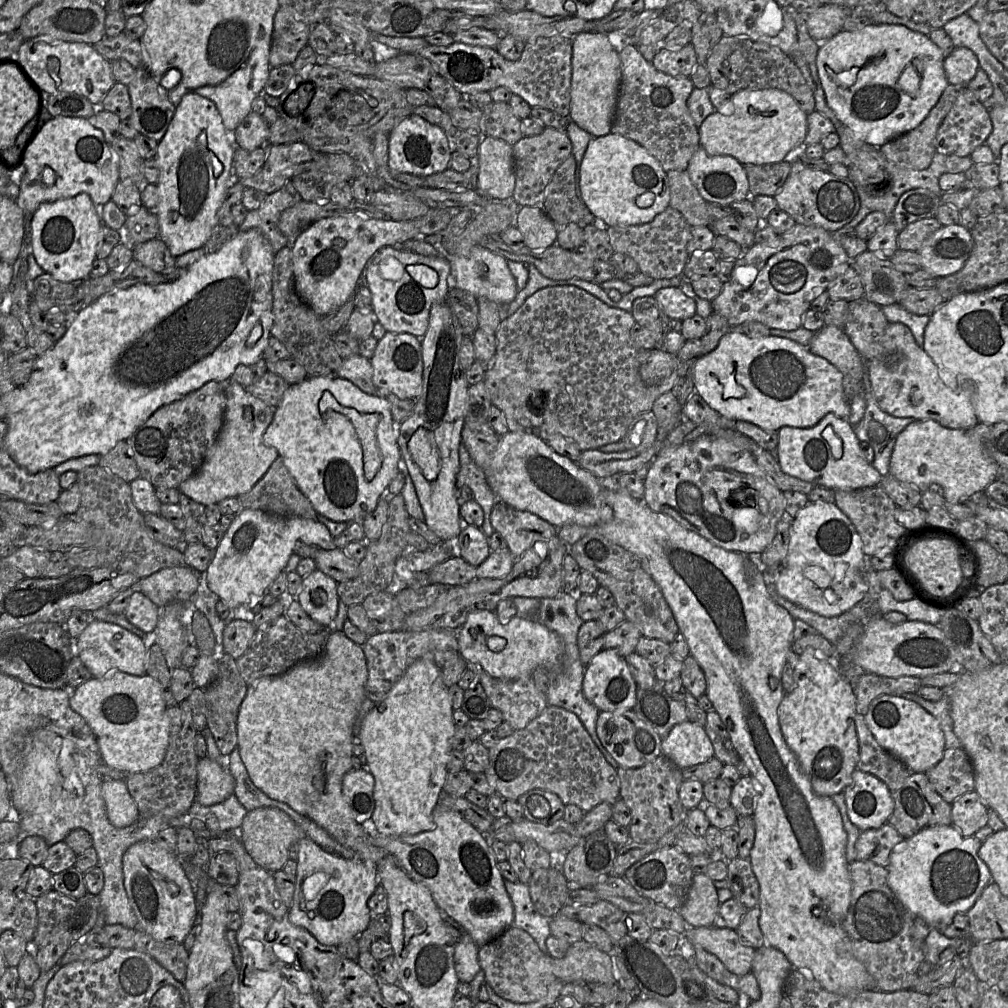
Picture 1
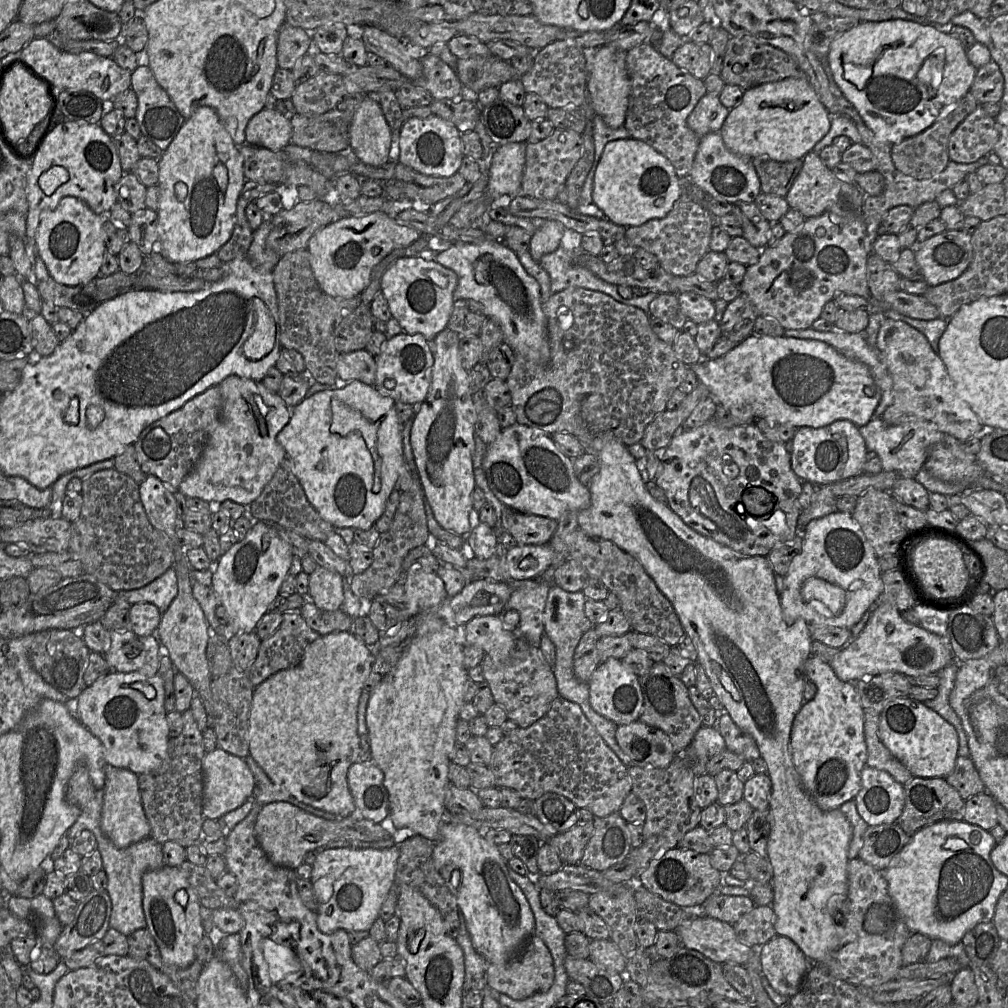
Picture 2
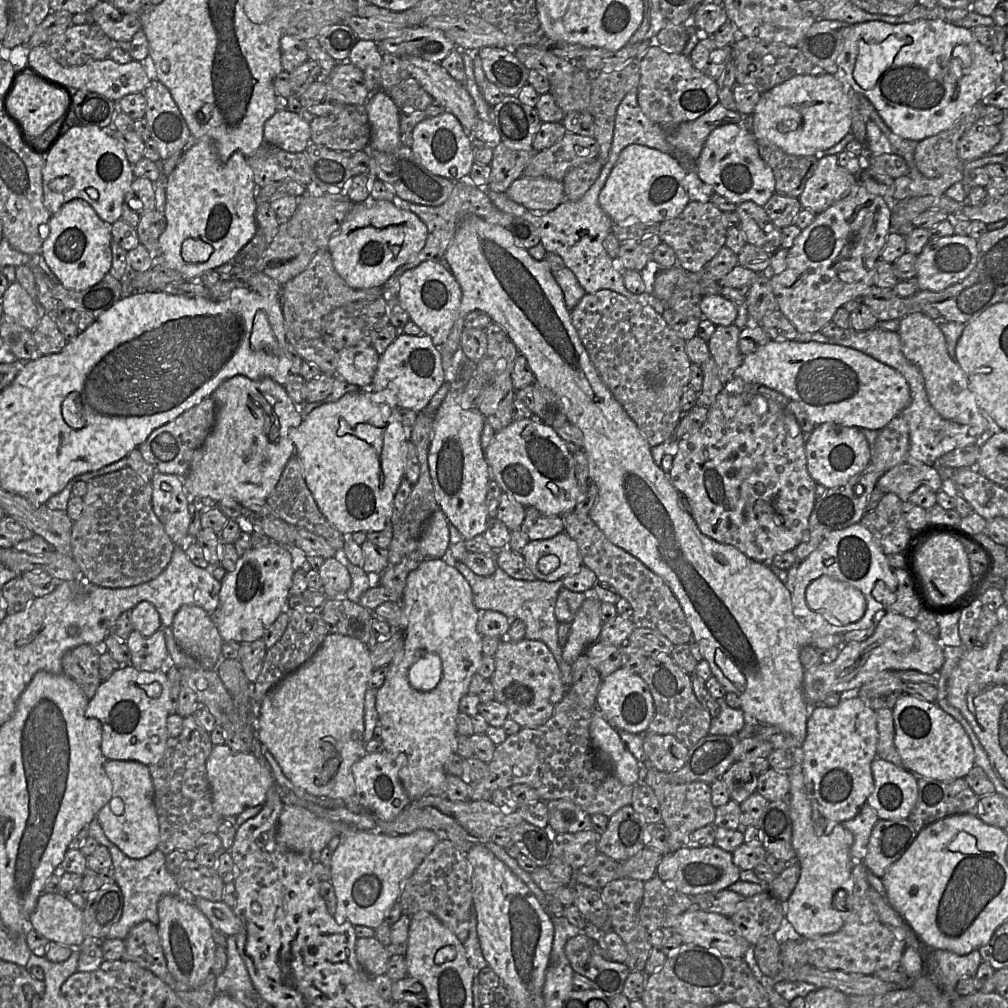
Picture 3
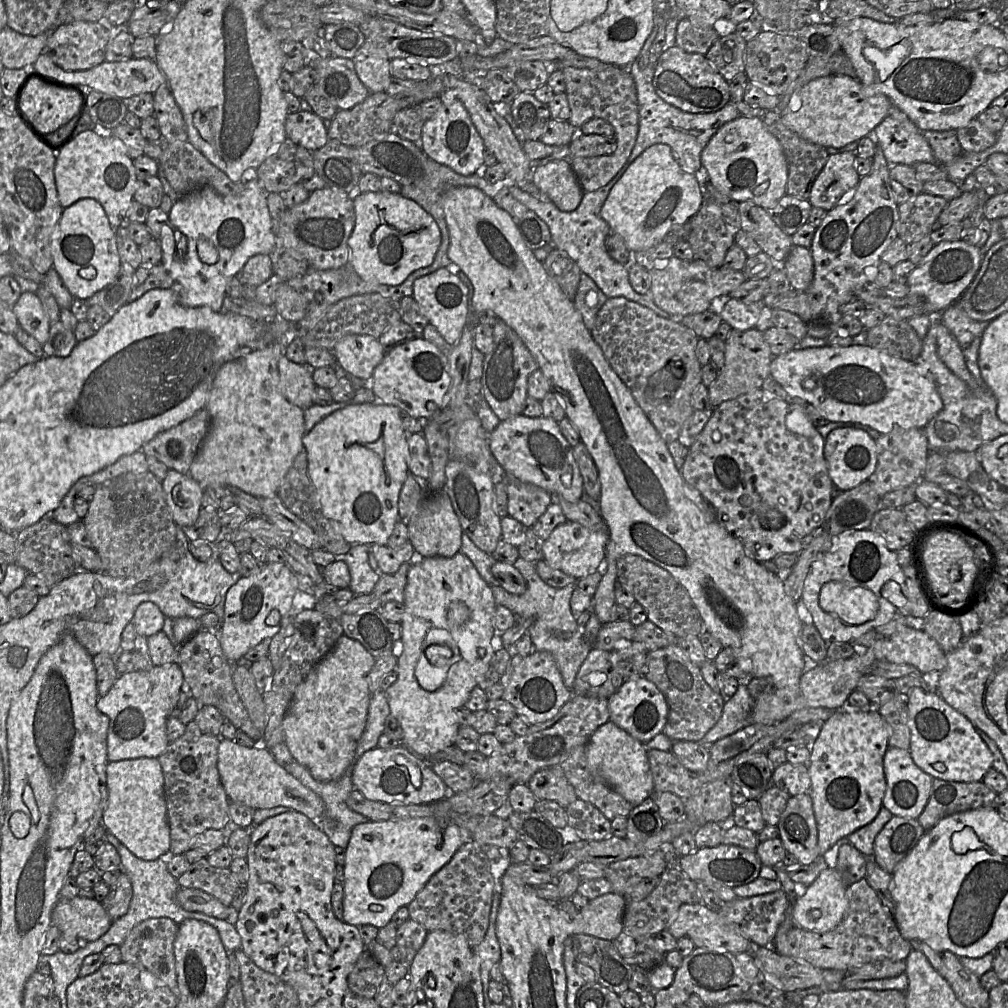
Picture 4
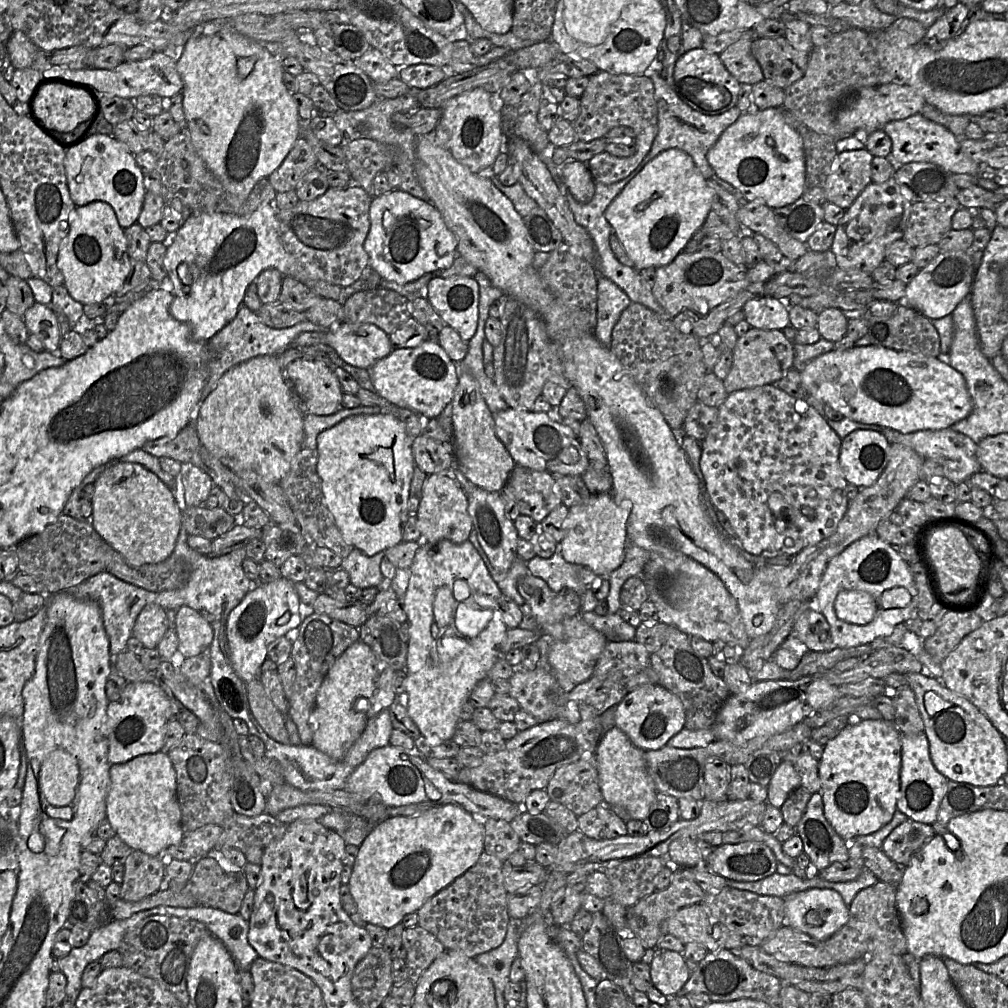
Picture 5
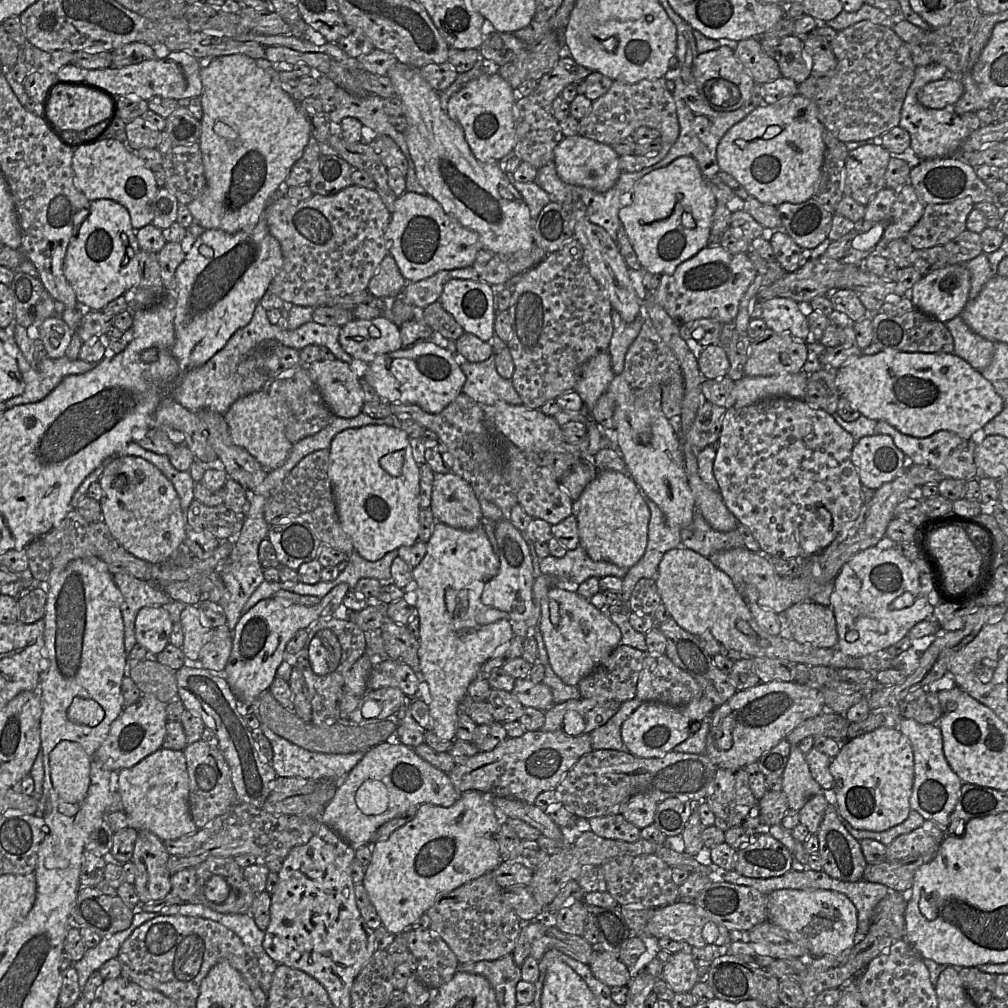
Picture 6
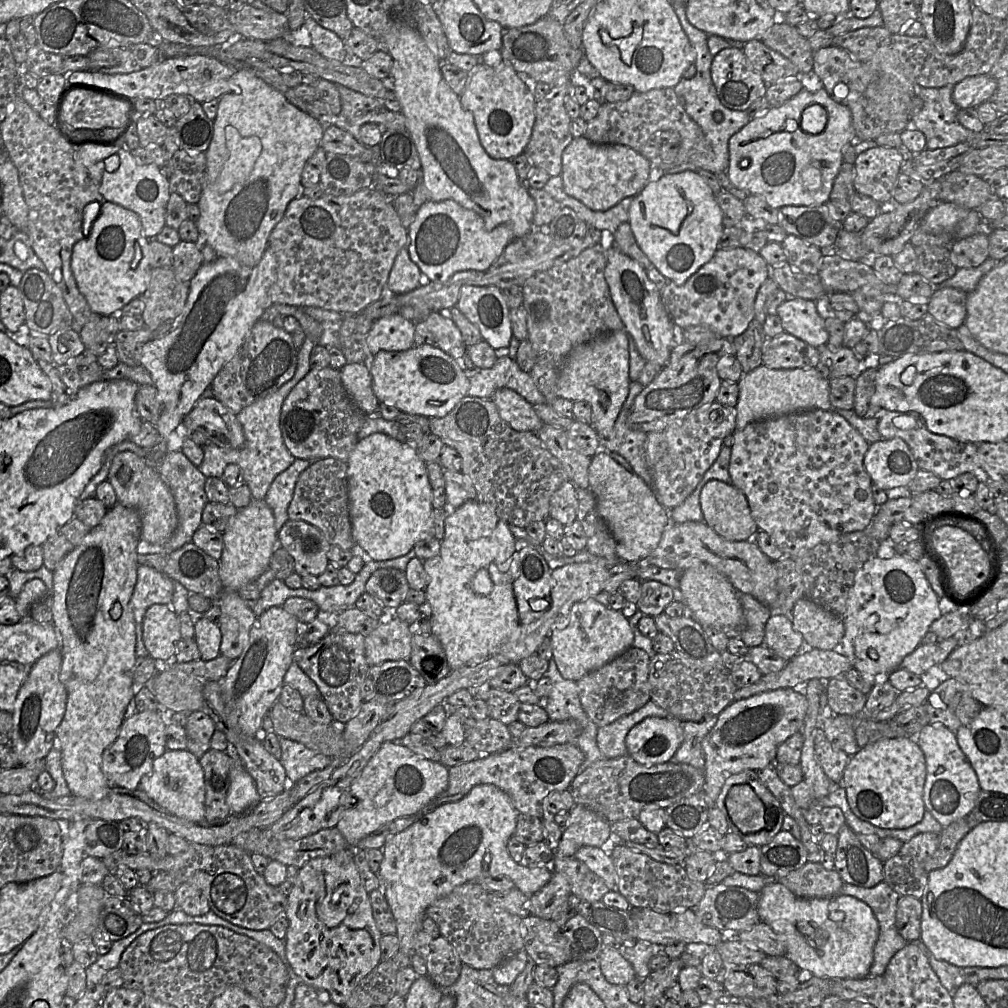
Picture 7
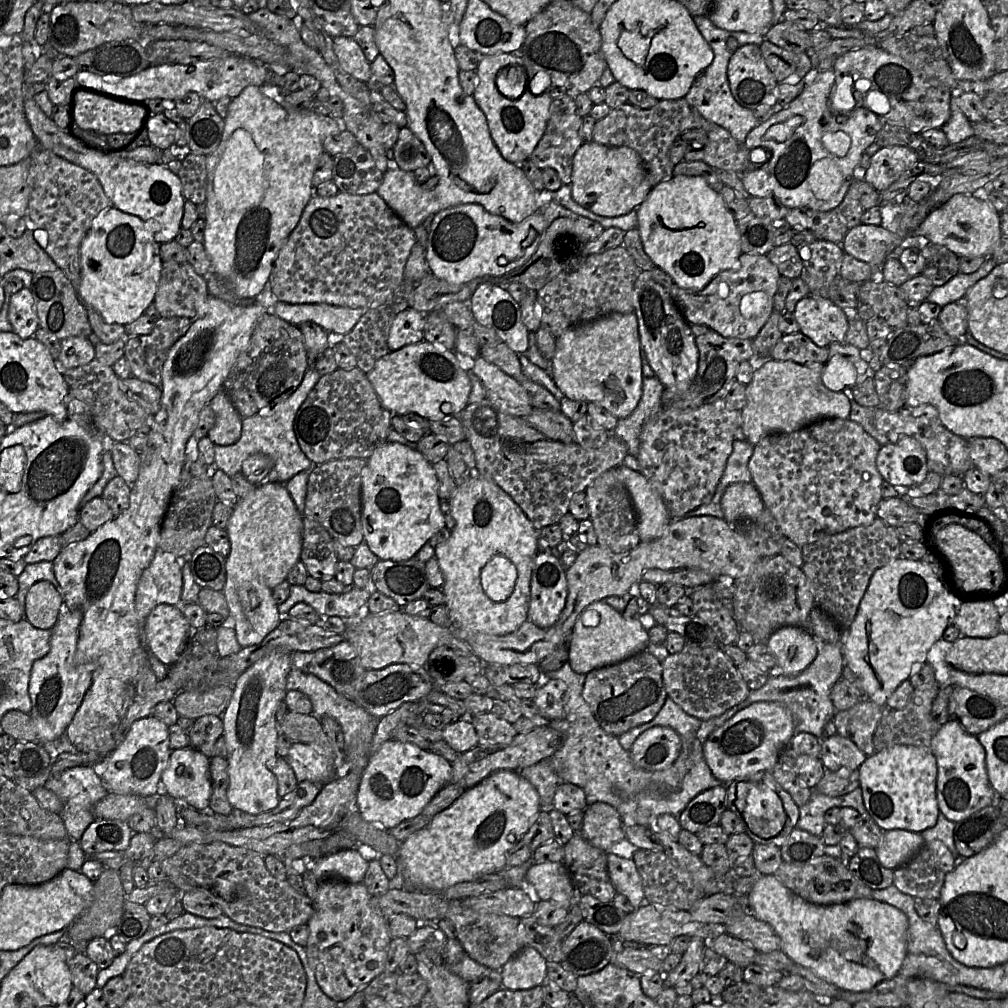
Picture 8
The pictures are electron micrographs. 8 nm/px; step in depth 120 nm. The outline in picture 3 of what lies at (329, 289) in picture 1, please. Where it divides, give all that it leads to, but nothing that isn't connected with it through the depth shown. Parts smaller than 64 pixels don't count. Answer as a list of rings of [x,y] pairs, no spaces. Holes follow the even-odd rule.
[[[391,201],[354,203],[340,228],[330,238],[327,250],[333,266],[345,283],[355,289],[381,287],[395,271],[425,246],[426,224],[413,212],[397,208]]]

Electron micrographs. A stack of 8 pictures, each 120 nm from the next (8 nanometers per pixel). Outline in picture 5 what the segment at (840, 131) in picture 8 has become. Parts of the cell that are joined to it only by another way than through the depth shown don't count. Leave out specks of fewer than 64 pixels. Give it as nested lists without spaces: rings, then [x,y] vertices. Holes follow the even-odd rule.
[[[756,108],[743,113],[707,153],[707,160],[720,179],[739,190],[747,201],[762,202],[773,209],[802,198],[806,172],[802,137],[786,122],[785,110],[780,109]]]

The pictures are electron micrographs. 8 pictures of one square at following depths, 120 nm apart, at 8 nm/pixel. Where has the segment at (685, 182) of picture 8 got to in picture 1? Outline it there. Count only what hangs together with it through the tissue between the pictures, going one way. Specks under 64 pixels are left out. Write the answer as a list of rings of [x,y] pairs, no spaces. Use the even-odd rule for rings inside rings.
[[[610,132],[590,140],[581,163],[577,165],[577,179],[582,201],[595,217],[608,226],[648,223],[670,207],[667,172],[642,145],[620,134]]]

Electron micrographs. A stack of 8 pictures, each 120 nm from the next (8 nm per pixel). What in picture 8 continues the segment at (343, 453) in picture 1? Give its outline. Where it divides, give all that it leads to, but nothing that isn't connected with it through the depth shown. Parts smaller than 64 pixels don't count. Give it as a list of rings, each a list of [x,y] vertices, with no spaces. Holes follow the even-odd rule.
[[[392,441],[378,445],[366,460],[361,473],[361,522],[364,542],[379,560],[410,560],[434,534],[445,527],[433,464],[416,449]]]

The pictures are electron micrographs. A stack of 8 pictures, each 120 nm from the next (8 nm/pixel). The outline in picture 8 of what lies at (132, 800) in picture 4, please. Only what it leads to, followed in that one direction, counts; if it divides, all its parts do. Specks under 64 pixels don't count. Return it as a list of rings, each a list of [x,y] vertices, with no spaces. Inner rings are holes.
[[[191,747],[171,751],[169,762],[161,775],[160,783],[165,793],[174,800],[183,800],[190,807],[201,811],[209,806],[211,797],[211,777],[207,756]]]

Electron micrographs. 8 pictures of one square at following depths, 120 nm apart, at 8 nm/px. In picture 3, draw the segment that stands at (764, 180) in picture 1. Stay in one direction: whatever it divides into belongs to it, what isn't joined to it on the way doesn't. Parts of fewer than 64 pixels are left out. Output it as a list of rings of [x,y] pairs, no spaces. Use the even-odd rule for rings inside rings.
[[[767,140],[756,141],[760,157],[773,171],[775,193],[798,198],[806,181],[813,174],[819,158],[814,155],[791,155]]]

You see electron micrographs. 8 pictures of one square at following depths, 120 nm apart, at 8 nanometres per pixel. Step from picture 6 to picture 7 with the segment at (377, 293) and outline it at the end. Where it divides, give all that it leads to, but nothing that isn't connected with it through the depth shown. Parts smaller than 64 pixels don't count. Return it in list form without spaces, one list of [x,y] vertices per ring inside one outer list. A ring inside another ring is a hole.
[[[406,248],[396,256],[386,284],[388,293],[401,294],[430,283],[425,280],[419,267],[410,259]]]

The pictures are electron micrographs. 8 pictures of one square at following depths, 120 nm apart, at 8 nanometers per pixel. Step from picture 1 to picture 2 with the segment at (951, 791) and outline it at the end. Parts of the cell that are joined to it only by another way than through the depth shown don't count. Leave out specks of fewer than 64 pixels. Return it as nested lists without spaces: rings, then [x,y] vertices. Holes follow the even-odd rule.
[[[958,756],[953,772],[945,777],[964,800],[986,792],[985,786],[970,757]]]

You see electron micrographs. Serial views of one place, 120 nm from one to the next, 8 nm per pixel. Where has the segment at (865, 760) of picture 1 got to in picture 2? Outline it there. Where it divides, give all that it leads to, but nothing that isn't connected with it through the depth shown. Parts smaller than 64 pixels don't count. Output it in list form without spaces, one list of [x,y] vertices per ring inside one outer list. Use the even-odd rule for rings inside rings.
[[[864,710],[864,712],[864,738],[867,746],[866,766],[886,771],[898,783],[907,784],[914,776],[882,743],[878,733],[880,714],[874,710]]]

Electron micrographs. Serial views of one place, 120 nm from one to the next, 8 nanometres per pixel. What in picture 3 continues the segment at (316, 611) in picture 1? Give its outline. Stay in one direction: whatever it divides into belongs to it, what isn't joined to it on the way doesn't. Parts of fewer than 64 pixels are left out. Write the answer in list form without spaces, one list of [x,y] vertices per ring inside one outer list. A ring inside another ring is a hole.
[[[335,558],[324,561],[318,571],[322,580],[322,591],[328,599],[346,599],[351,586],[351,577],[347,568]]]

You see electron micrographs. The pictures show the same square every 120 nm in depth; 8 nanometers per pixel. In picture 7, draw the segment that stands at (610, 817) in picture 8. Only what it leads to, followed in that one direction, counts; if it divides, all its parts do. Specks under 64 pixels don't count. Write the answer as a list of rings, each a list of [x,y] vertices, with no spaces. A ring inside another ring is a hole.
[[[575,805],[570,810],[568,827],[564,830],[553,858],[571,857],[582,846],[601,848],[610,854],[622,839],[611,832],[610,822],[595,811]]]

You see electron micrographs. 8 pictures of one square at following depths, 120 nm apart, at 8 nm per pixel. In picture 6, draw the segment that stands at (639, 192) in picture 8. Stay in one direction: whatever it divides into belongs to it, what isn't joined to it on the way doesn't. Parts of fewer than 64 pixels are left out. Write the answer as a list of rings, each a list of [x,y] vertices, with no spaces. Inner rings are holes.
[[[578,134],[564,137],[554,150],[556,172],[563,182],[598,192],[610,189],[621,175],[619,158],[620,155],[611,145],[598,143]]]

